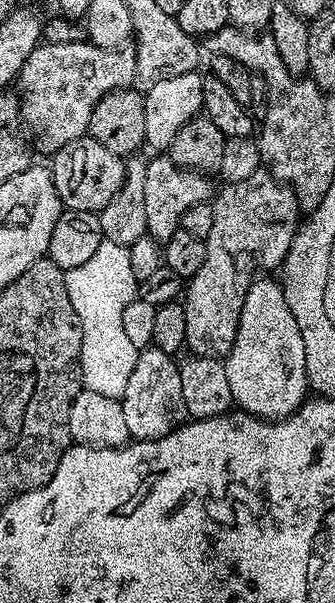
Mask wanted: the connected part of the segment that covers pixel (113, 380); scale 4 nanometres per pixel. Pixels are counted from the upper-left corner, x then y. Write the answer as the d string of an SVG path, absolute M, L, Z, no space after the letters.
M102 242L84 265L66 272L68 301L80 317L82 326L82 381L87 391L104 393L104 397L119 398L132 377L132 369L140 354L124 333L124 309L136 298L140 280L132 273L130 248Z

